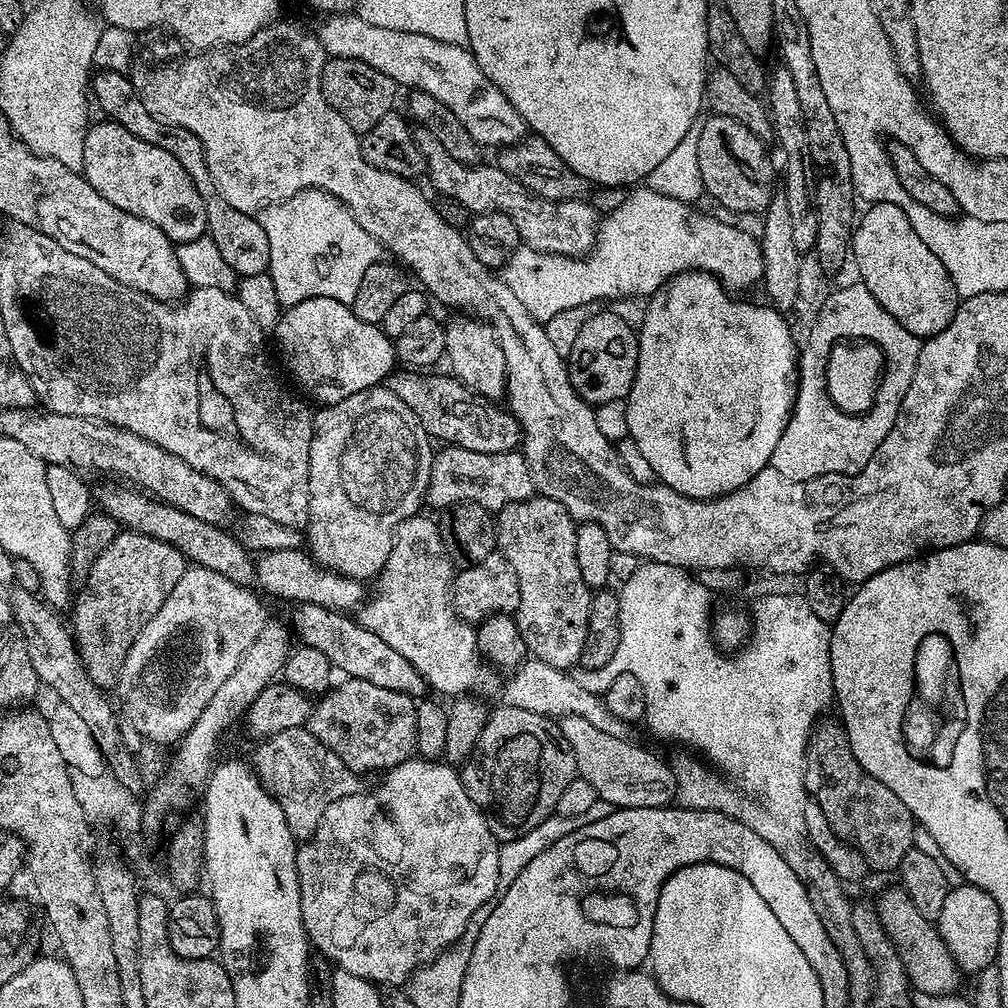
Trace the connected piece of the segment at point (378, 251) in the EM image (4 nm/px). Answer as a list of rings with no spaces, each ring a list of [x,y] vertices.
[[[306,188],[290,198],[277,200],[259,213],[260,225],[262,230],[266,230],[266,238],[270,242],[267,274],[274,282],[274,290],[278,290],[281,305],[291,306],[306,298],[334,298],[338,302],[351,305],[366,270],[370,270],[372,264],[379,264],[385,259],[385,250],[376,240],[372,244],[344,244],[344,216],[352,215],[346,214],[346,208],[338,197],[317,188]]]

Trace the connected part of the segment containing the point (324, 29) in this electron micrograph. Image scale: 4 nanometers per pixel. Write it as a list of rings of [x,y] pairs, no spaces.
[[[351,11],[338,12],[328,14],[323,17],[324,25],[320,29],[315,29],[314,35],[316,41],[324,47],[324,55],[328,58],[354,58],[358,62],[366,62],[366,66],[374,66],[374,70],[378,70],[378,74],[386,74],[386,78],[392,80],[393,85],[404,87],[404,90],[415,90],[417,92],[425,92],[432,95],[433,98],[438,98],[438,102],[442,102],[442,106],[446,106],[446,110],[450,110],[454,114],[454,118],[458,118],[458,122],[462,122],[462,126],[466,126],[466,131],[469,132],[470,138],[474,138],[477,146],[484,144],[491,150],[499,150],[517,144],[523,140],[526,135],[526,125],[522,114],[518,114],[518,110],[514,110],[514,106],[510,106],[510,98],[506,98],[506,94],[502,94],[502,90],[498,90],[498,86],[494,86],[494,82],[490,82],[490,78],[486,78],[486,74],[482,74],[482,70],[478,66],[478,62],[472,57],[471,51],[465,46],[454,46],[450,42],[438,42],[436,38],[426,38],[426,34],[410,34],[402,30],[386,30],[386,26],[373,26],[370,22],[363,20],[358,14],[353,14]]]

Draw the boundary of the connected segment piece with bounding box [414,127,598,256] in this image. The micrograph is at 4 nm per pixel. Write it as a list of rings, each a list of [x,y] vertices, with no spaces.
[[[417,127],[414,132],[418,150],[424,159],[424,167],[426,169],[426,177],[437,188],[440,196],[449,196],[458,202],[462,202],[462,206],[466,206],[469,213],[477,214],[481,212],[501,212],[508,215],[514,226],[517,227],[521,241],[527,247],[538,250],[539,252],[549,252],[550,254],[558,254],[559,256],[582,256],[585,252],[592,249],[592,244],[596,238],[596,226],[598,223],[598,213],[591,207],[589,201],[583,200],[543,200],[541,196],[534,196],[531,192],[526,191],[522,185],[514,179],[510,174],[506,174],[501,168],[497,168],[495,163],[477,162],[475,164],[463,164],[454,158],[450,158],[450,154],[446,154],[446,150],[442,150],[442,145],[434,138],[434,134],[430,134],[430,130]]]

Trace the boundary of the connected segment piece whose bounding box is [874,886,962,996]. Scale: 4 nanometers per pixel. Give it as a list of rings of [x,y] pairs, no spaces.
[[[893,886],[874,900],[874,907],[890,942],[900,955],[900,961],[904,972],[908,975],[911,987],[916,992],[925,992],[935,996],[951,996],[957,991],[956,988],[962,979],[960,967],[954,962],[946,942],[942,942],[940,930],[933,921],[926,919],[910,902],[910,898],[904,893],[903,888]]]

